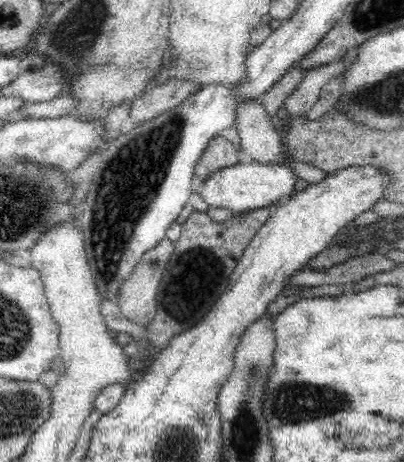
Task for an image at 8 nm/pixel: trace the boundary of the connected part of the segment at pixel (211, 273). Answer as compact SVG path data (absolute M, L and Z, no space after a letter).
M272 203L266 208L250 211L245 217L238 217L237 223L234 219L216 223L207 212L194 211L181 225L181 236L175 243L174 252L159 286L157 313L153 321L144 329L128 320L121 313L116 301L102 299L101 313L109 330L114 334L131 334L137 341L146 343L147 352L153 356L160 348L170 346L175 336L202 322L210 312L222 291L226 290L230 277L238 266L238 259L278 205Z

